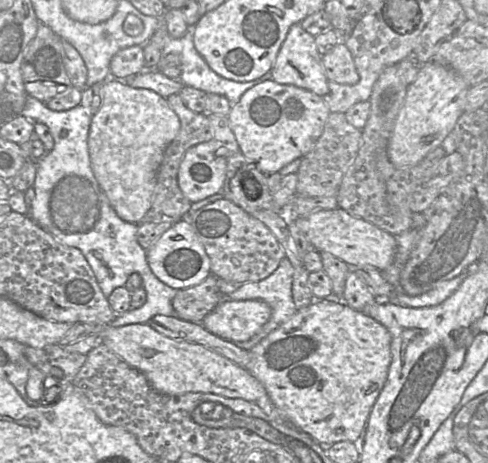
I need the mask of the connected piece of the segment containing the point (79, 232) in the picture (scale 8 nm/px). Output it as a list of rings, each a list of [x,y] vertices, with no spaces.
[[[28,95],[20,116],[45,124],[53,136],[54,147],[37,161],[35,197],[27,216],[60,243],[82,252],[106,297],[115,288],[125,287],[132,273],[140,275],[147,296],[145,304],[118,314],[108,325],[147,323],[156,315],[175,316],[172,301],[177,290],[162,283],[151,271],[146,249],[137,241],[137,224],[117,216],[94,176],[88,151],[92,115],[90,109],[80,104],[69,110],[52,111],[44,102]]]

